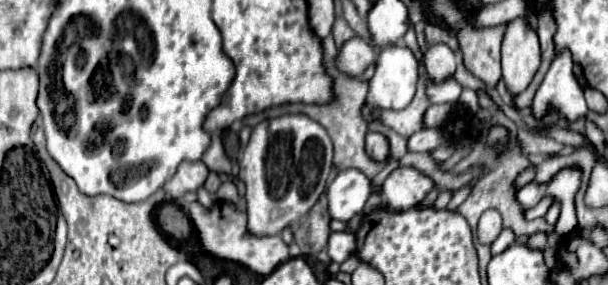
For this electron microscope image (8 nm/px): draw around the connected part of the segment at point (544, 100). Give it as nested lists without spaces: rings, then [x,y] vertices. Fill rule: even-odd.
[[[563,49],[555,55],[543,83],[539,85],[533,99],[533,117],[539,119],[547,105],[559,109],[561,117],[575,121],[587,115],[587,105],[583,99],[583,89],[573,75],[573,59],[569,49]]]

